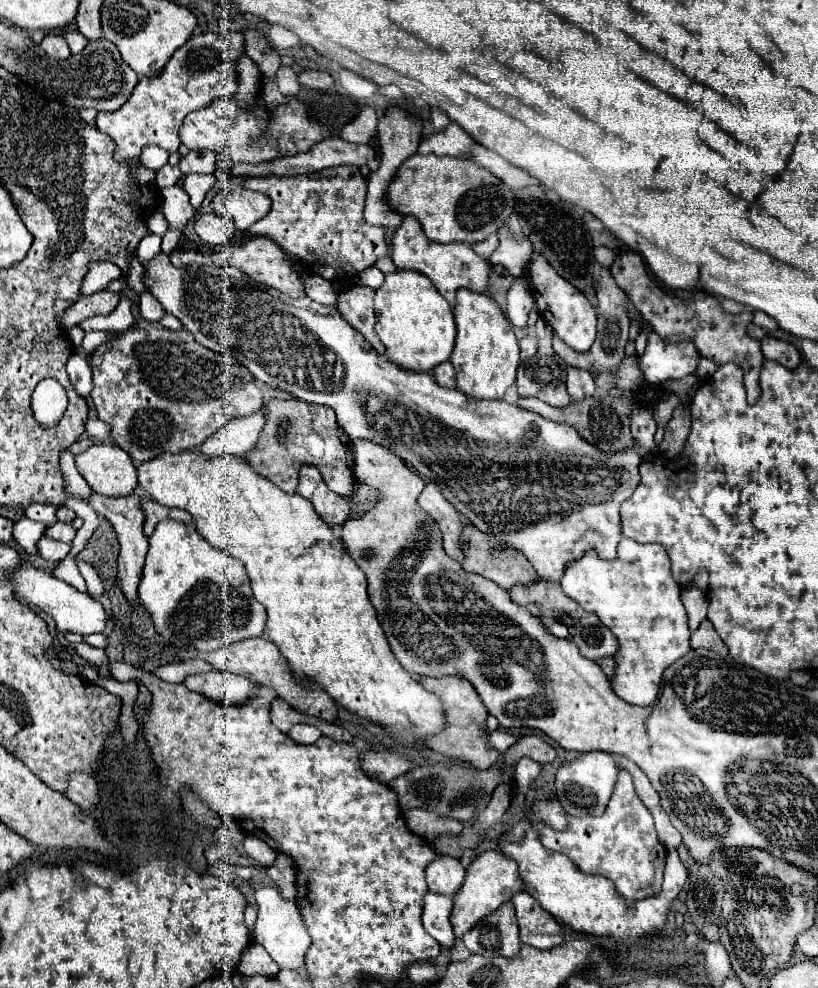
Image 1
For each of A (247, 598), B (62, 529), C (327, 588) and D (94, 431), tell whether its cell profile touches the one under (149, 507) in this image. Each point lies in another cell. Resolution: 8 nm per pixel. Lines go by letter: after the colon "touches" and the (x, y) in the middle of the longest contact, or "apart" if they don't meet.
A: touches (156, 526)
B: apart
C: touches (157, 501)
D: apart

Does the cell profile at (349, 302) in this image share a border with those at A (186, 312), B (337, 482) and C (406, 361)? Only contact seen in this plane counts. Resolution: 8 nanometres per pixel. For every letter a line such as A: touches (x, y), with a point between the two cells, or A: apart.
A: touches (358, 331)
B: apart
C: touches (375, 323)

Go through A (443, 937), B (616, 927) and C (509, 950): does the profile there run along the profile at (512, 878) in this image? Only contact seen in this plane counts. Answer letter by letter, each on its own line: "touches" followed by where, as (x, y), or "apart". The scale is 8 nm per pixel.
A: touches (450, 918)
B: touches (517, 866)
C: touches (485, 917)

